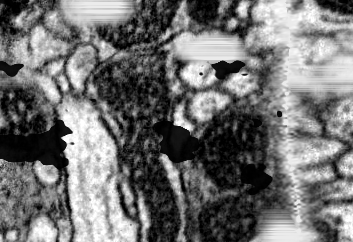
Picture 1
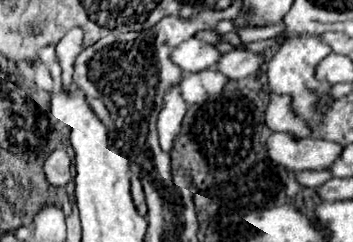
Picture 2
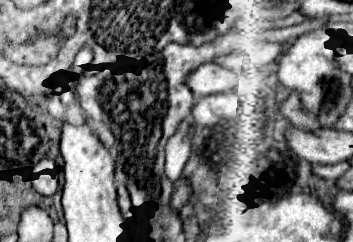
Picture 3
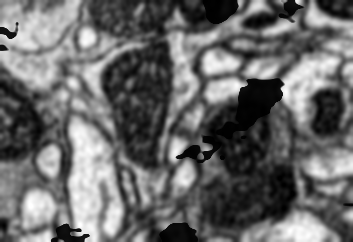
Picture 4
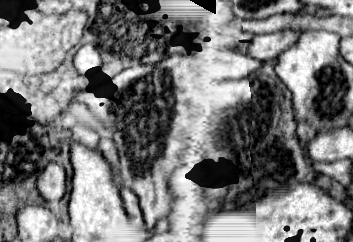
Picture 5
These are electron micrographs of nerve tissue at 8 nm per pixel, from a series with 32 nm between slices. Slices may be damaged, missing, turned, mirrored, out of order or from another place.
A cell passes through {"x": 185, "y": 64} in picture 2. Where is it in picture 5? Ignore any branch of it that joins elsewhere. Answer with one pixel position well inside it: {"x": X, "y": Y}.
{"x": 226, "y": 65}

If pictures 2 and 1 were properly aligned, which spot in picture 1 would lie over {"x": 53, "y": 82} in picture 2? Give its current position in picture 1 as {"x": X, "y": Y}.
{"x": 65, "y": 99}

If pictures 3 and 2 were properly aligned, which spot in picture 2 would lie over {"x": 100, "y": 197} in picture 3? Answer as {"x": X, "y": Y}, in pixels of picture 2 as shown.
{"x": 114, "y": 188}

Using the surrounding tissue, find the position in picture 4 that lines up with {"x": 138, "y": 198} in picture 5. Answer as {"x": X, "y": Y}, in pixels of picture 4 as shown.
{"x": 134, "y": 175}

